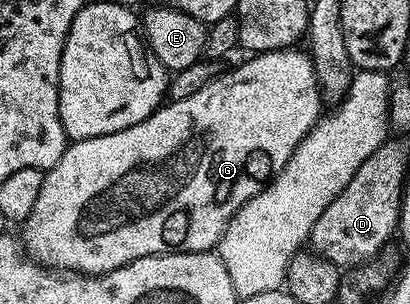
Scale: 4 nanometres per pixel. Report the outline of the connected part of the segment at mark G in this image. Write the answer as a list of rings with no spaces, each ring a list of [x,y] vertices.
[[[296,48],[276,49],[270,53],[259,53],[250,56],[250,61],[237,65],[234,69],[222,72],[203,87],[203,91],[195,91],[187,99],[170,100],[156,109],[150,117],[143,119],[143,123],[135,123],[123,131],[115,131],[111,135],[99,135],[91,139],[74,141],[66,148],[65,153],[51,167],[43,179],[43,188],[39,191],[39,200],[29,218],[23,223],[25,237],[23,244],[26,253],[50,271],[68,271],[70,273],[84,273],[86,275],[100,275],[110,273],[127,263],[140,257],[158,257],[161,253],[207,253],[220,242],[225,229],[231,219],[259,191],[263,191],[273,178],[287,167],[287,161],[299,147],[299,143],[313,129],[313,126],[323,116],[323,98],[321,87],[317,83],[317,70],[313,68],[313,59],[308,52],[297,53]]]

